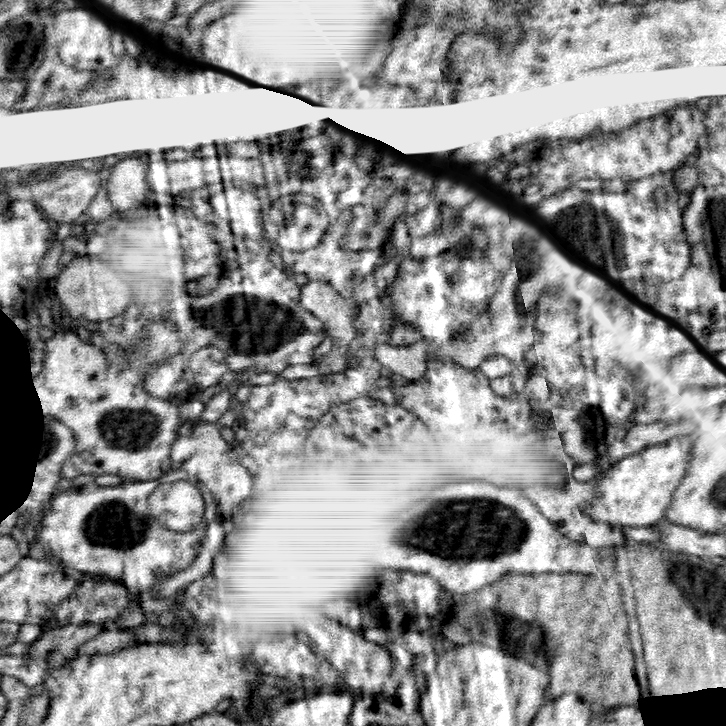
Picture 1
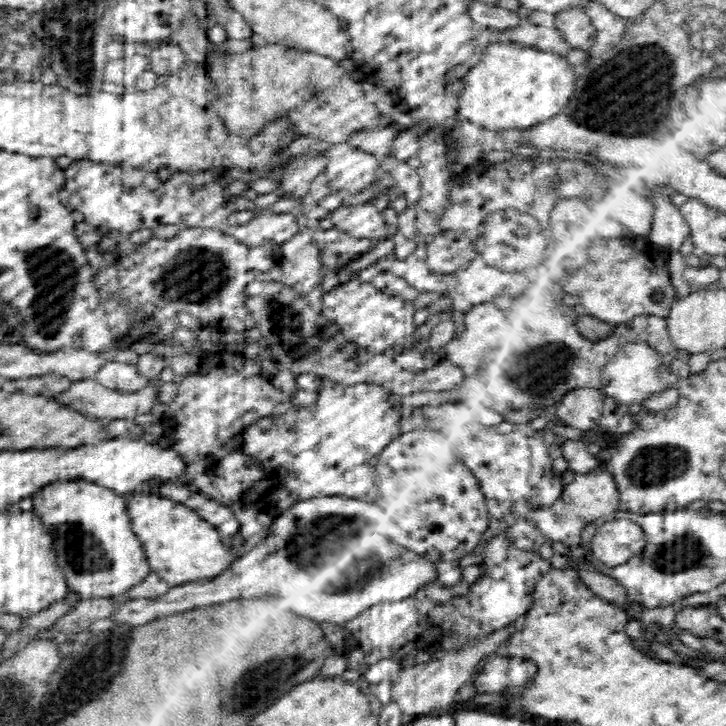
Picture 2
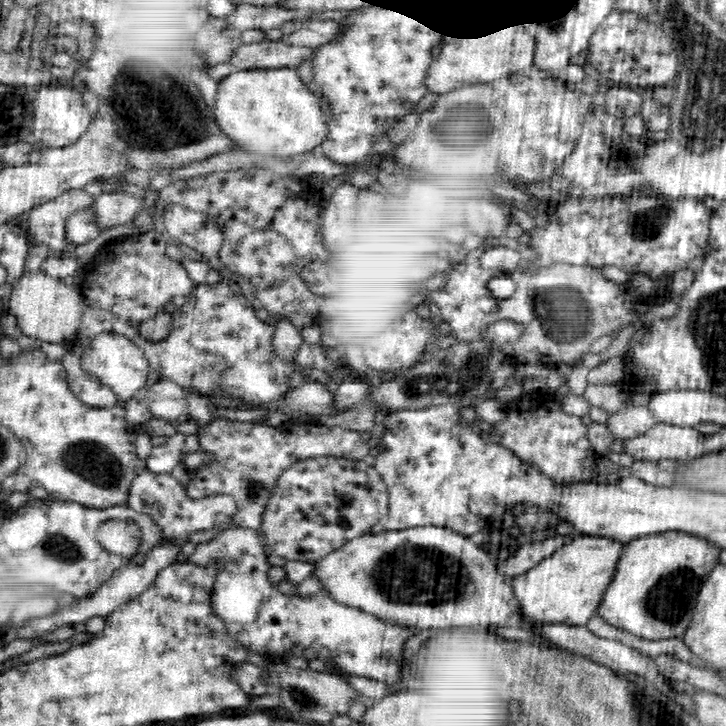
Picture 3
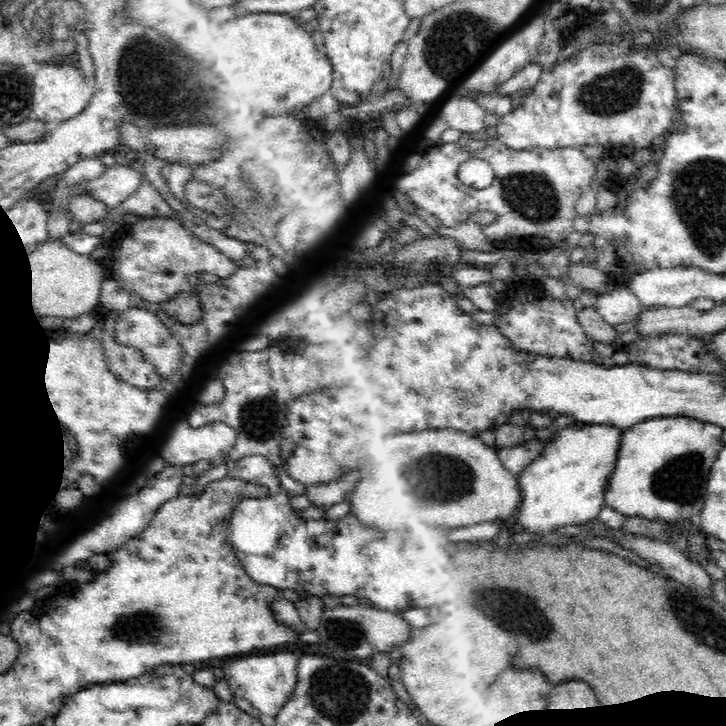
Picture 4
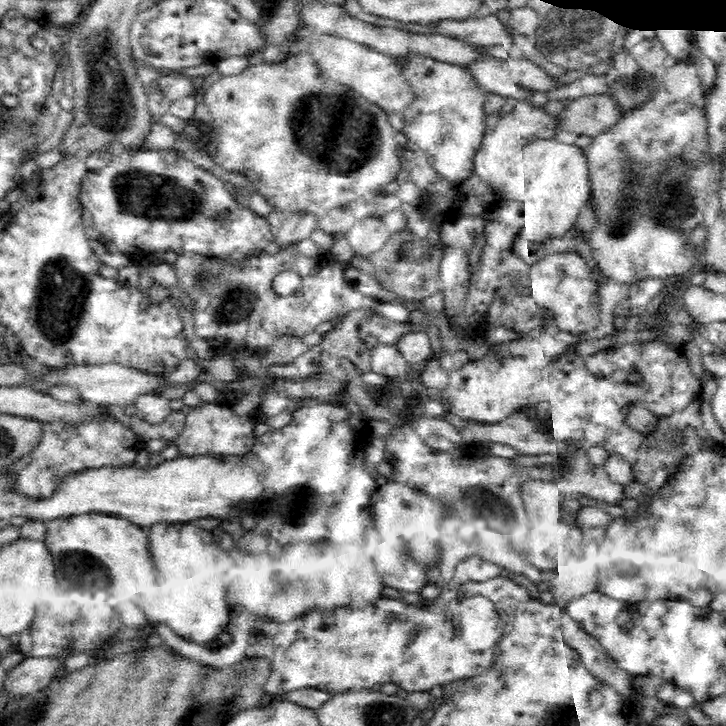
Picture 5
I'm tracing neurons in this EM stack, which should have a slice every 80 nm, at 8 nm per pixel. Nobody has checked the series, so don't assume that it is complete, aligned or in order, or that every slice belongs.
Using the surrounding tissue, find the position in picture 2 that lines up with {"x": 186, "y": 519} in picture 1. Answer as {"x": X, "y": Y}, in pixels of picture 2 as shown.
{"x": 607, "y": 552}

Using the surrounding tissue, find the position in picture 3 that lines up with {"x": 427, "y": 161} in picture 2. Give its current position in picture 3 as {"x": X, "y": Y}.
{"x": 351, "y": 186}

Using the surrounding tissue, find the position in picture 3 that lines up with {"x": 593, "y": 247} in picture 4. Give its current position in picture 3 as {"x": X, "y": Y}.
{"x": 606, "y": 365}

